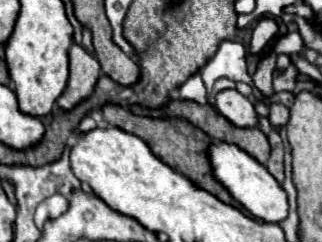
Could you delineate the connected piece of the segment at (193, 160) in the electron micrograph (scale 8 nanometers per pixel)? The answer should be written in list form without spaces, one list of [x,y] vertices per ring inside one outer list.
[[[106,103],[104,107],[100,107],[100,113],[102,113],[102,119],[108,121],[110,125],[114,127],[120,127],[128,133],[134,133],[138,135],[148,147],[150,151],[160,159],[164,161],[168,167],[172,167],[176,173],[188,177],[196,187],[212,193],[214,197],[218,197],[220,201],[224,201],[226,205],[232,205],[240,211],[244,211],[244,207],[232,199],[232,195],[212,177],[212,171],[210,171],[210,163],[208,163],[208,155],[206,155],[206,147],[210,143],[210,137],[198,129],[196,125],[192,125],[190,121],[186,119],[156,119],[156,117],[138,117],[134,113],[130,113],[128,109],[120,107],[120,105],[112,105],[112,103]]]

